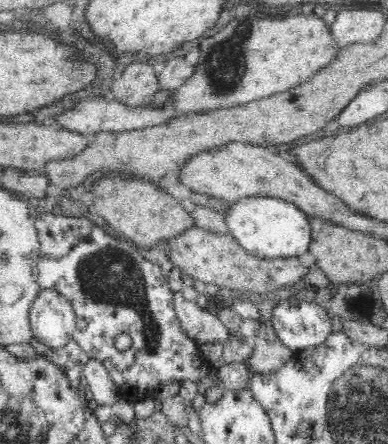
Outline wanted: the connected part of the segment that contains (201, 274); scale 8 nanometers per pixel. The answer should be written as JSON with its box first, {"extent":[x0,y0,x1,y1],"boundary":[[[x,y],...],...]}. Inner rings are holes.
{"extent":[163,227,307,297],"boundary":[[[190,227],[173,237],[168,237],[163,247],[169,261],[177,269],[181,269],[199,281],[212,283],[213,289],[220,287],[238,289],[248,296],[255,295],[256,297],[258,294],[281,290],[285,285],[295,283],[307,272],[296,257],[259,258],[241,247],[241,244],[233,239],[233,234],[229,237],[217,235],[201,227]]]}

